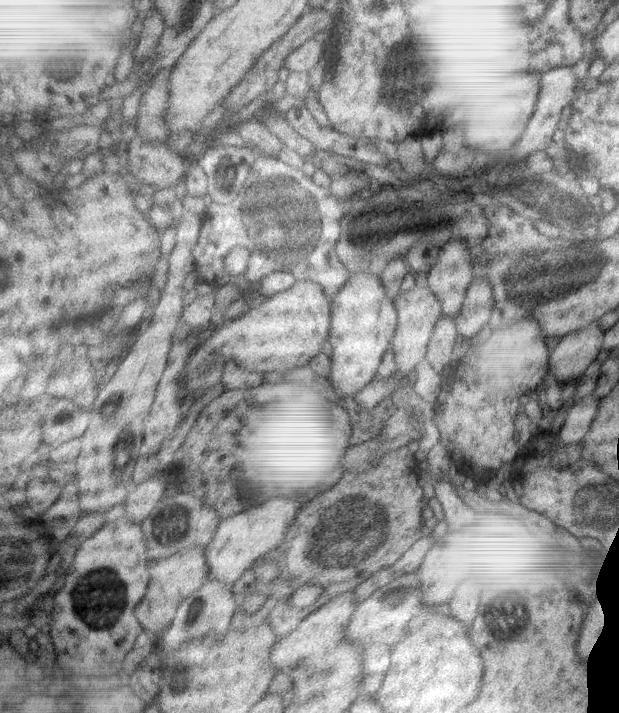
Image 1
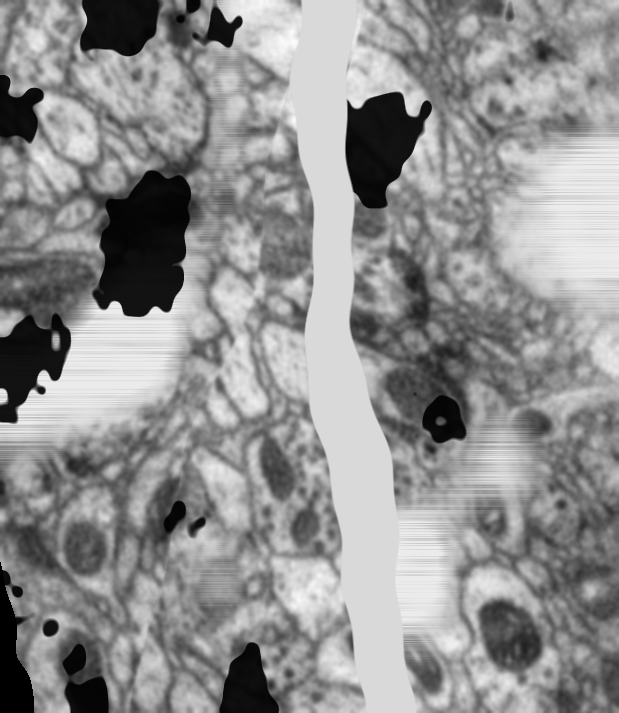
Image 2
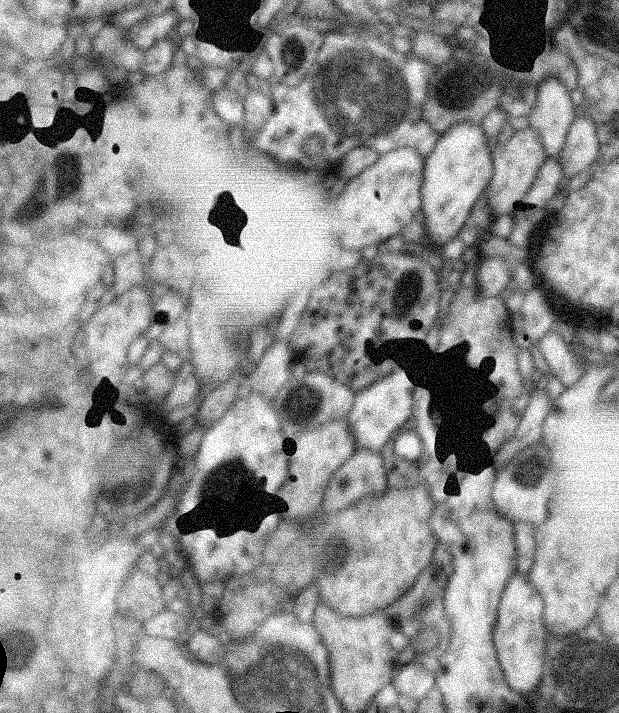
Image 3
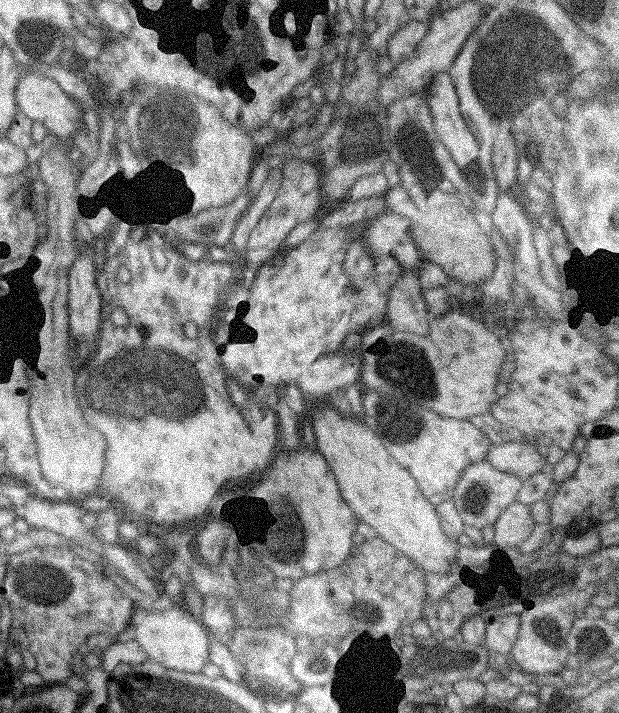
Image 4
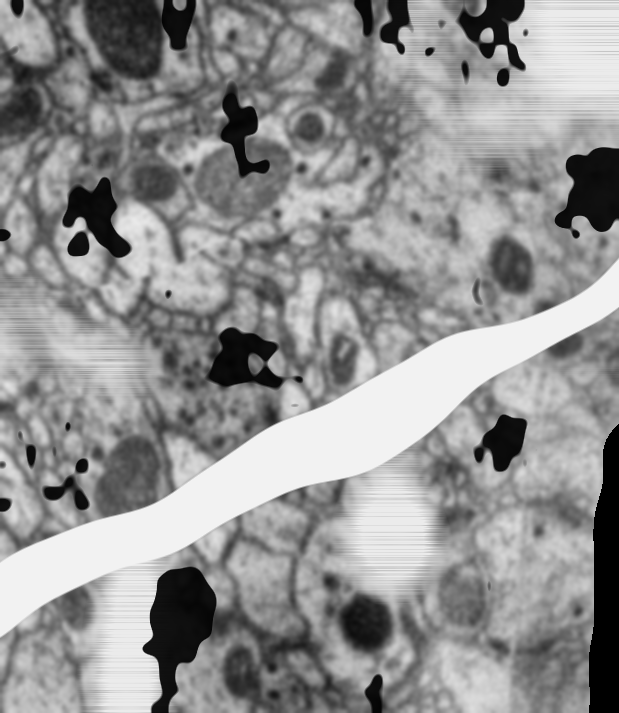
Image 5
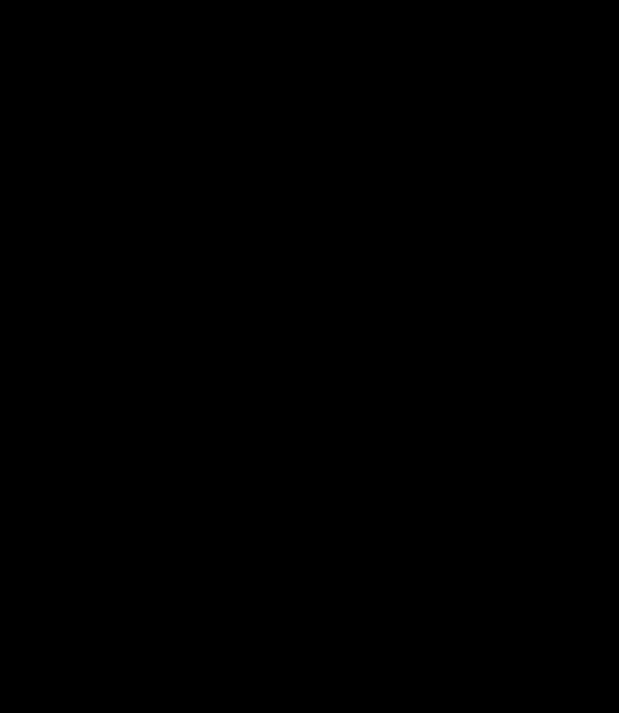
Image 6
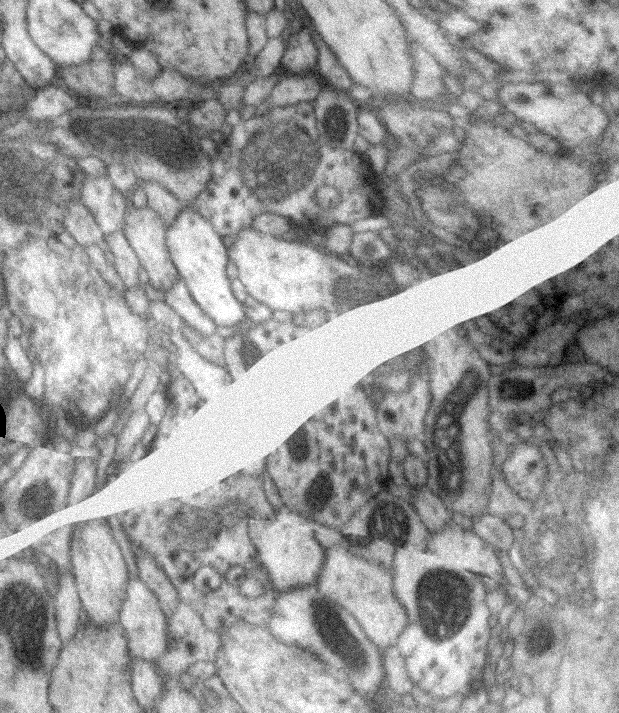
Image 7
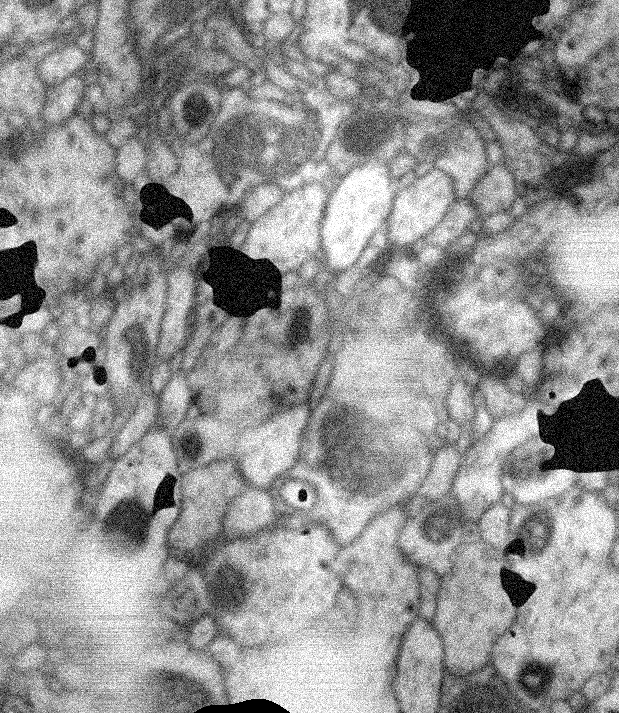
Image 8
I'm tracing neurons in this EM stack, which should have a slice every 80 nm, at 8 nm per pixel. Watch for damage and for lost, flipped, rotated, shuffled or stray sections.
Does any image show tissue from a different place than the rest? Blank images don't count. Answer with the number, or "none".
4

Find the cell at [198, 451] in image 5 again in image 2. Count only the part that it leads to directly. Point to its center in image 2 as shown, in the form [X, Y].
[318, 603]

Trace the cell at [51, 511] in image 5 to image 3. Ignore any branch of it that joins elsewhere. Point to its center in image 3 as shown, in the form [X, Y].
[531, 433]

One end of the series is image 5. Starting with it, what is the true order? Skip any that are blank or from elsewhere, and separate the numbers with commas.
5, 8, 3, 1, 7, 2

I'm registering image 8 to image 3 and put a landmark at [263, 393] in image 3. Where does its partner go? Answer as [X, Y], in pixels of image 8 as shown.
[160, 435]

